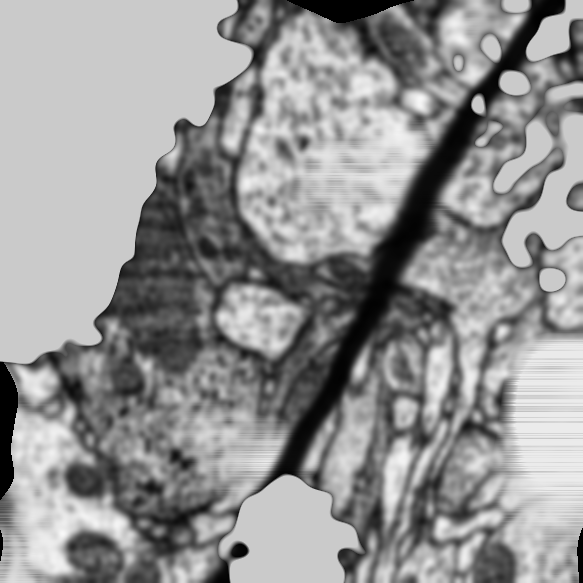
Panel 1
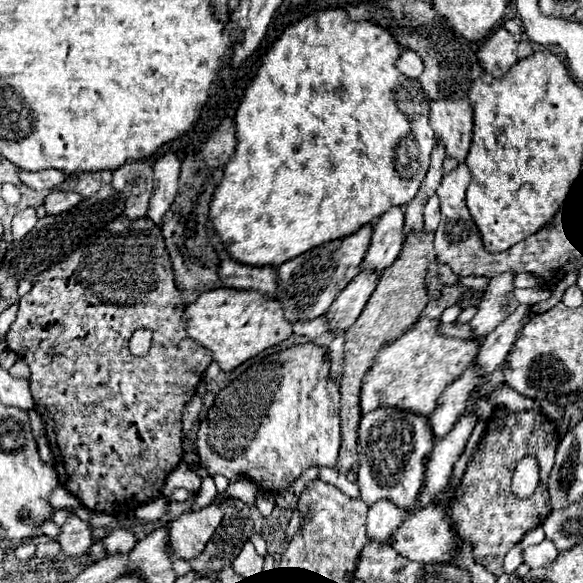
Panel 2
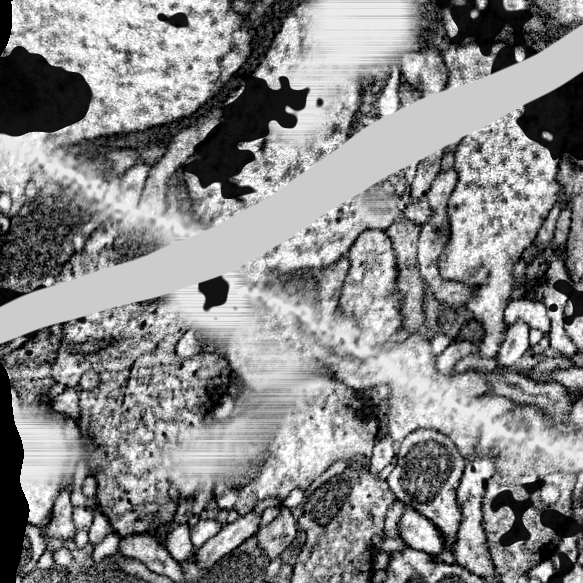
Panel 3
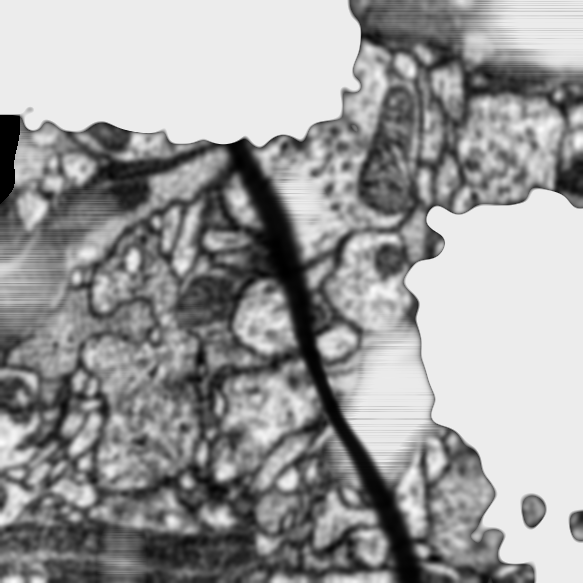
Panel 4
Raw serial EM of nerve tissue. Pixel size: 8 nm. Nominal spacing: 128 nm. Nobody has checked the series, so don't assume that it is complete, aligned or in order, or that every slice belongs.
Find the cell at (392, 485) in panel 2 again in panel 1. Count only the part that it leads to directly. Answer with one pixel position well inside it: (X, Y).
(402, 413)

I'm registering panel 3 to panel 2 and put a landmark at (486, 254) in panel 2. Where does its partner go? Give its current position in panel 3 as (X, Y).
(473, 272)

